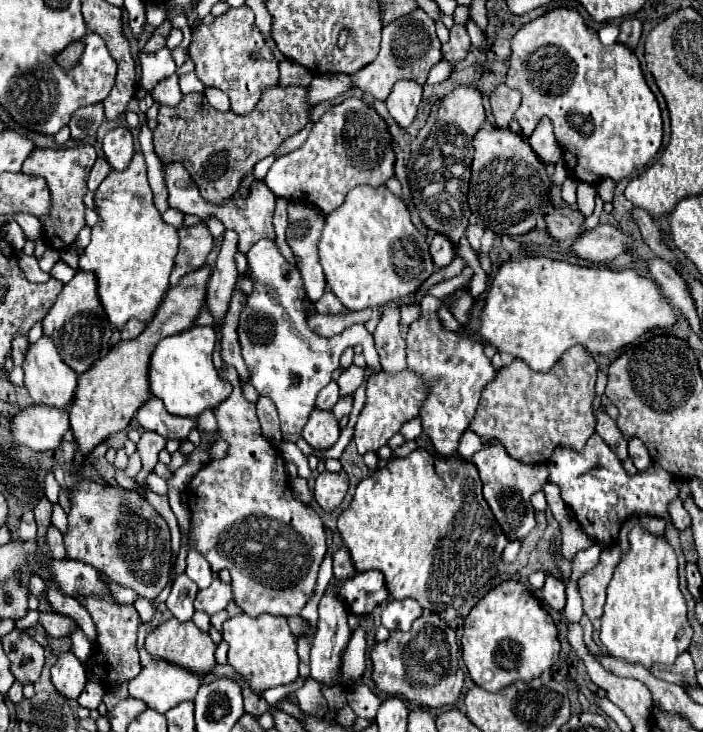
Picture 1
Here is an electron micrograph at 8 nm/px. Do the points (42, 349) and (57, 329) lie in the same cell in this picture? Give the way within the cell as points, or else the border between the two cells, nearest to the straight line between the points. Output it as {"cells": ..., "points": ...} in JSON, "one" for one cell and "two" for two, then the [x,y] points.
{"cells":"two","points":[[43,334],[53,340],[61,360],[64,360],[64,363],[79,376]]}

